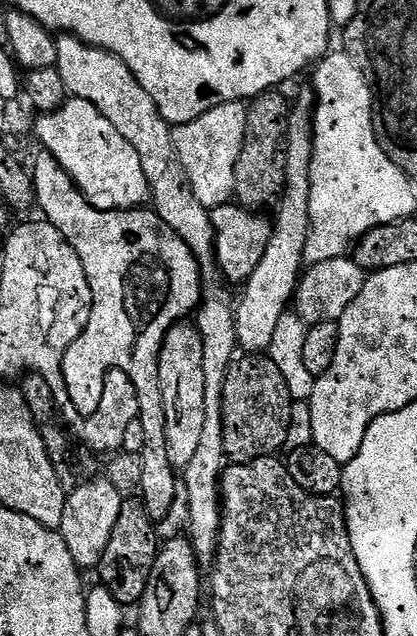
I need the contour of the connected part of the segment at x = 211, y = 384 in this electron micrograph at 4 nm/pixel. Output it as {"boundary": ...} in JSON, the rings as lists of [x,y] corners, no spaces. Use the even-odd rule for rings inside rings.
{"boundary":[[[62,34],[57,39],[57,72],[59,77],[63,77],[63,85],[66,92],[74,99],[91,101],[111,125],[115,125],[120,135],[125,138],[133,148],[135,153],[139,153],[139,161],[143,165],[143,177],[147,177],[149,186],[149,197],[152,210],[157,212],[165,224],[172,229],[175,234],[182,239],[191,249],[191,253],[197,258],[197,263],[201,266],[201,302],[195,312],[195,326],[201,335],[203,341],[203,385],[205,386],[205,416],[203,417],[203,434],[199,440],[199,445],[195,448],[192,460],[183,469],[183,503],[189,506],[189,532],[187,538],[192,543],[197,561],[202,568],[212,568],[213,561],[217,557],[217,549],[221,542],[221,476],[225,474],[227,466],[227,456],[225,454],[225,418],[223,417],[223,385],[229,372],[229,366],[233,364],[235,356],[238,354],[237,334],[235,333],[235,315],[237,309],[235,306],[235,295],[228,291],[226,280],[217,272],[217,267],[213,264],[213,246],[217,243],[217,235],[213,232],[213,219],[210,208],[199,205],[191,185],[187,181],[187,173],[179,161],[179,157],[173,148],[173,132],[171,124],[162,117],[155,101],[135,81],[135,73],[127,69],[127,65],[118,55],[112,55],[110,51],[104,51],[98,47],[87,45],[81,39],[76,39],[74,35]]]}

